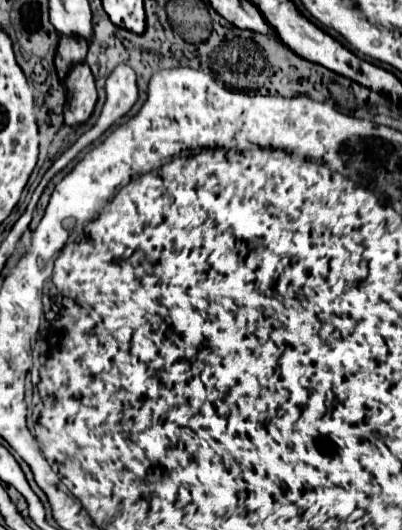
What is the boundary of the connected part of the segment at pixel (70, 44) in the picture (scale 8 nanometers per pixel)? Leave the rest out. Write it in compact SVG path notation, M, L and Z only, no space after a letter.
M66 36L60 38L58 50L56 50L56 70L58 70L60 82L66 80L74 64L86 60L86 52L88 52L86 40L76 40L76 38L66 38Z

